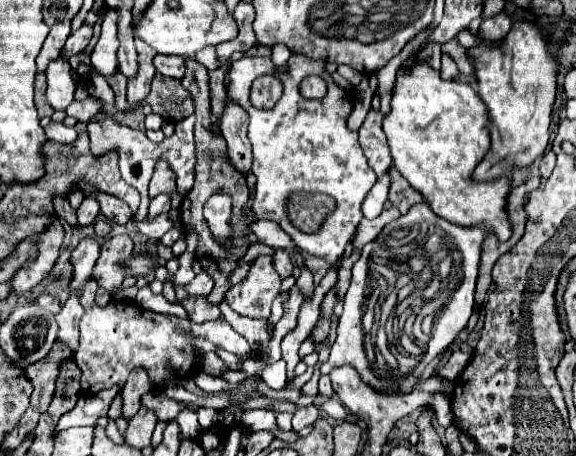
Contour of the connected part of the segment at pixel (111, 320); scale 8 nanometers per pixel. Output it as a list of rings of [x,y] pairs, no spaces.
[[[83,239],[77,249],[71,253],[71,263],[75,277],[71,281],[71,293],[81,291],[81,305],[85,315],[81,319],[81,341],[75,353],[75,363],[81,369],[81,389],[85,393],[97,393],[101,389],[111,389],[113,385],[123,387],[129,373],[137,367],[149,373],[153,389],[163,389],[169,381],[183,381],[197,371],[197,359],[201,351],[193,341],[187,339],[187,333],[193,337],[203,337],[213,345],[237,355],[241,361],[251,355],[249,343],[229,327],[225,319],[209,323],[193,323],[173,315],[153,313],[139,307],[135,301],[117,302],[107,307],[95,303],[97,283],[91,281],[91,271],[99,257],[99,243],[95,239]]]

